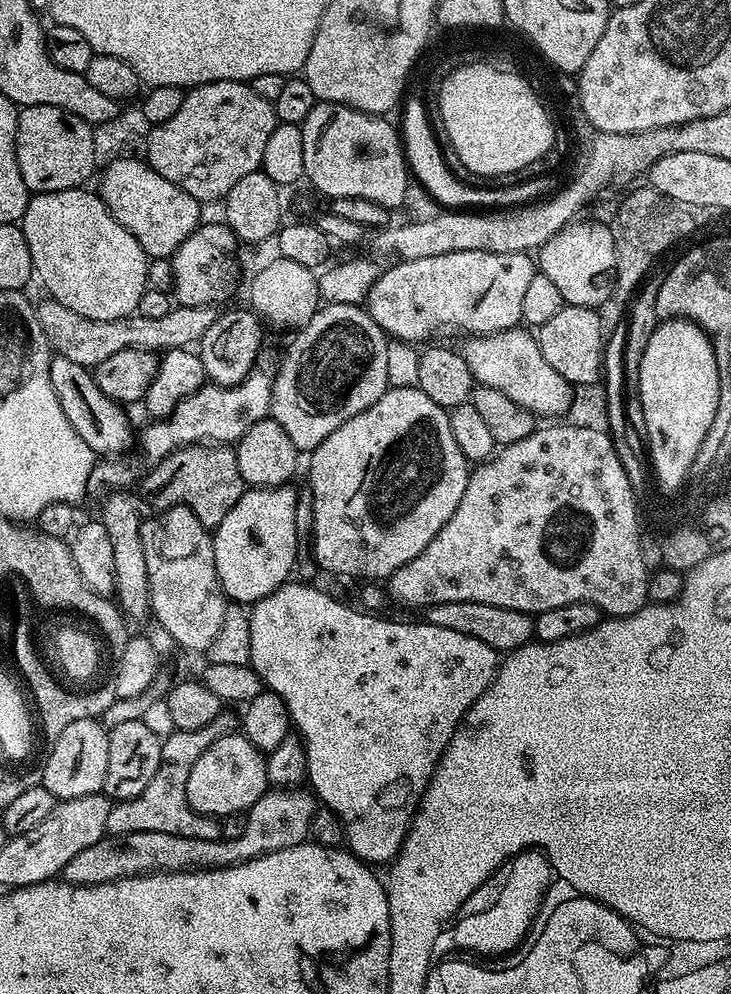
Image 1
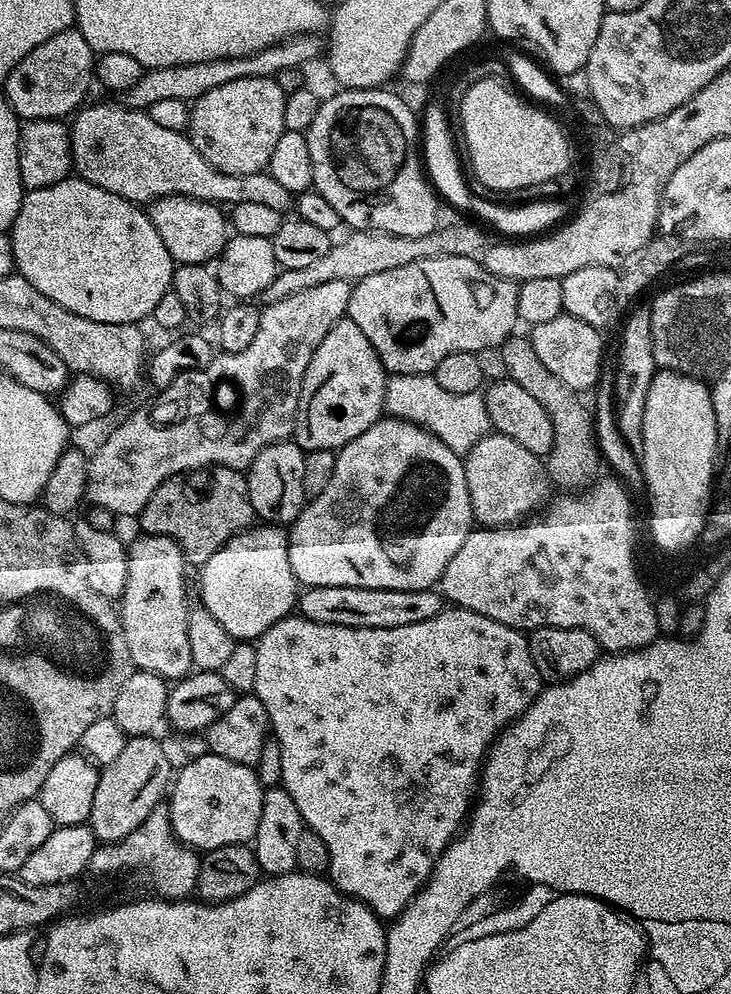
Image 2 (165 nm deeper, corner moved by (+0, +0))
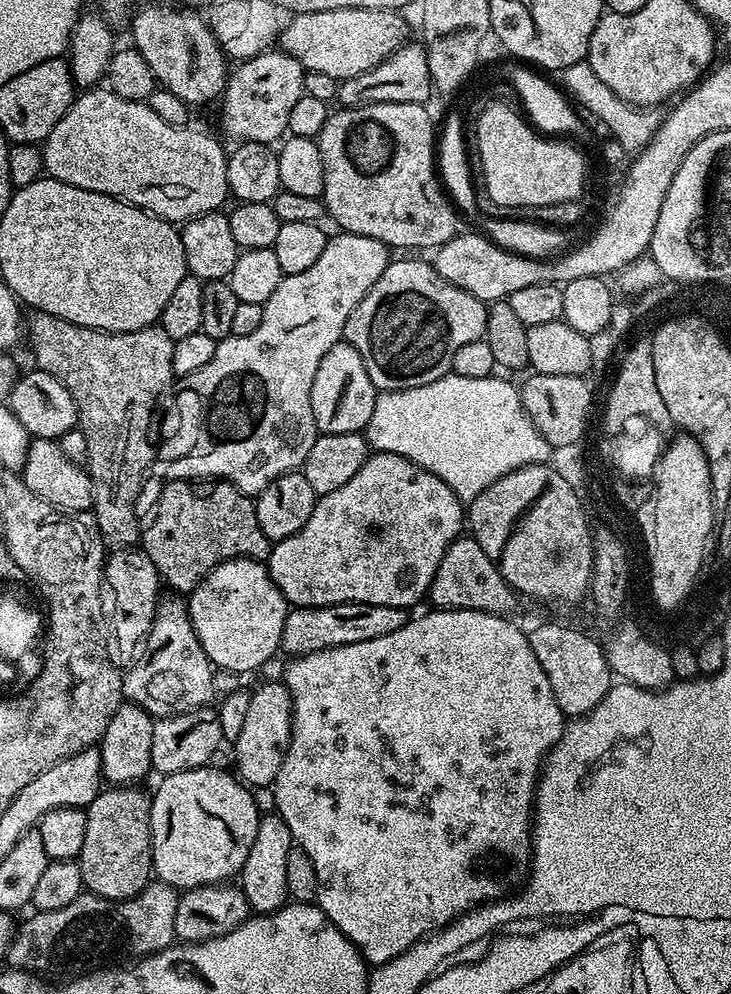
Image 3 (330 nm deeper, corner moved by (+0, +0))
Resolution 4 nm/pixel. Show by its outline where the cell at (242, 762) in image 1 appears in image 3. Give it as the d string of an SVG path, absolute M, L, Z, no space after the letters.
M205 766L203 768L179 772L178 774L170 774L159 781L161 784L157 786L156 793L154 791L151 793L152 809L150 810L150 830L152 831L152 871L155 879L159 883L168 884L171 888L177 890L187 890L190 888L204 887L207 884L222 884L240 875L242 866L246 862L246 854L250 854L250 846L254 846L254 838L258 834L258 826L260 825L262 813L256 808L253 789L237 779L231 771L229 771L230 773L223 772L222 769L216 767Z

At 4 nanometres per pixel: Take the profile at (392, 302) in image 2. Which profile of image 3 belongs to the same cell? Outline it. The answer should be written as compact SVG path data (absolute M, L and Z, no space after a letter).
M393 259L386 270L382 270L382 278L370 286L362 302L358 302L350 318L346 318L343 339L354 346L358 354L362 354L362 362L366 362L366 374L370 374L370 382L374 382L380 392L406 390L410 386L426 386L426 382L449 375L454 353L466 346L466 342L483 337L487 317L488 304L485 301L446 282L429 261L427 264L424 260Z

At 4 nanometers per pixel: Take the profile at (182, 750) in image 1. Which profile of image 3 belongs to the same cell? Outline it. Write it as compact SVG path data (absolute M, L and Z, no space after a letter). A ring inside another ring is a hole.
M150 882L138 895L113 903L111 907L101 896L81 894L70 906L62 906L62 910L33 911L32 917L17 927L12 945L8 947L7 963L12 963L9 965L13 969L41 978L75 978L101 966L153 956L163 948L173 947L174 914L178 914L180 898L181 893L170 885ZM104 931L121 932L124 936L100 936Z

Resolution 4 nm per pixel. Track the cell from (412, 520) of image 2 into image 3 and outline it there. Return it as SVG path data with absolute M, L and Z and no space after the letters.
M373 451L362 466L362 470L358 470L358 474L354 474L354 478L350 478L350 482L346 482L346 486L338 486L338 490L317 499L314 510L310 514L310 518L306 518L306 526L302 526L302 530L290 534L284 540L277 540L273 543L266 567L270 578L276 583L278 590L292 608L317 608L331 604L362 602L370 606L398 606L408 610L411 609L411 604L418 603L420 599L423 601L427 597L428 589L432 587L436 571L446 550L456 541L456 537L461 535L465 524L465 505L454 494L454 490L450 490L450 486L446 486L446 482L442 482L442 478L430 474L426 469L420 468L414 462L410 462L398 454Z

